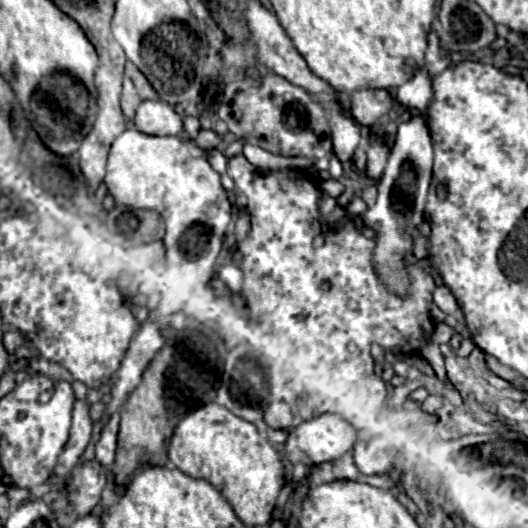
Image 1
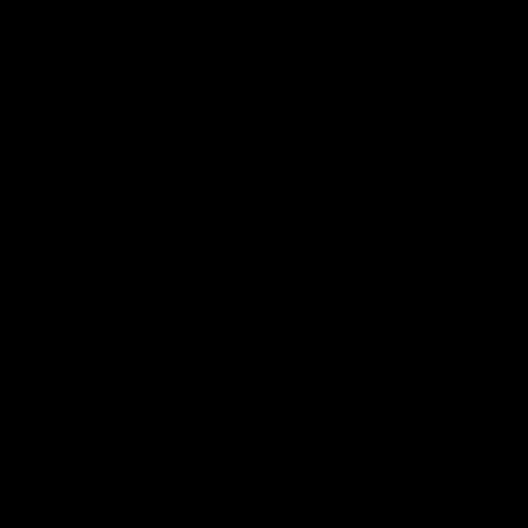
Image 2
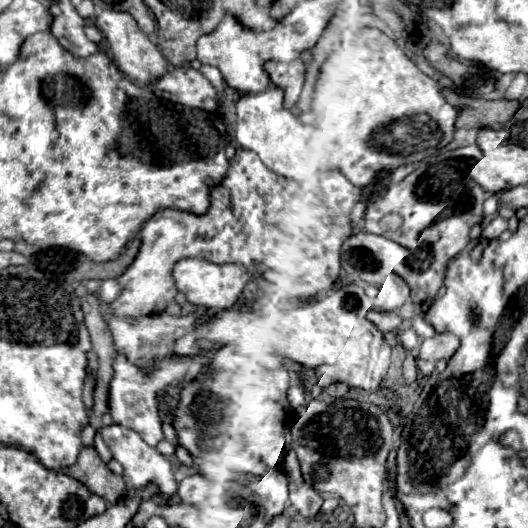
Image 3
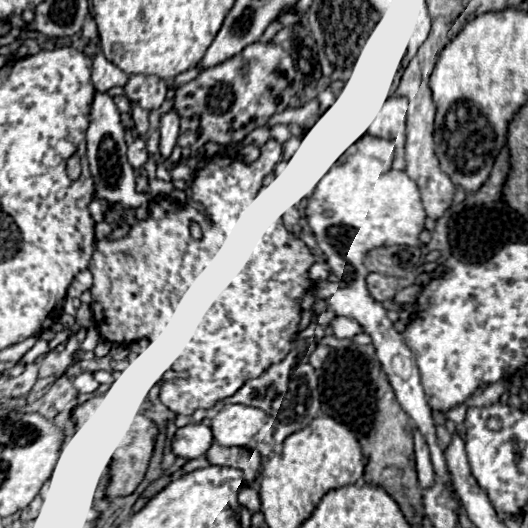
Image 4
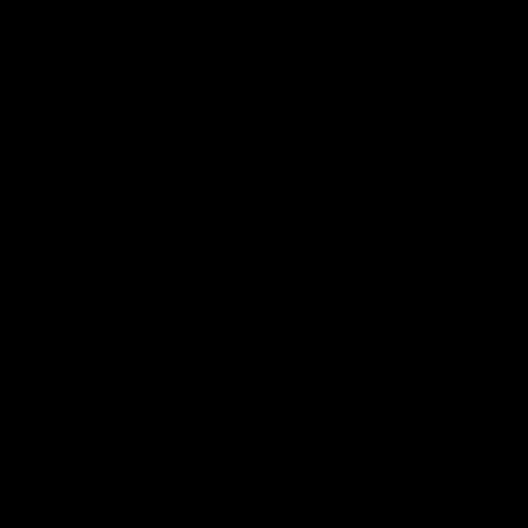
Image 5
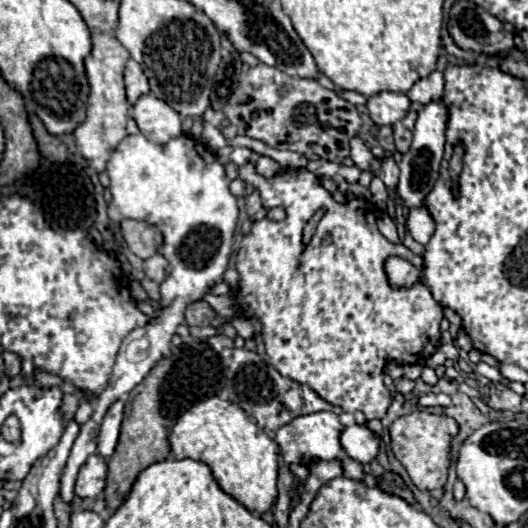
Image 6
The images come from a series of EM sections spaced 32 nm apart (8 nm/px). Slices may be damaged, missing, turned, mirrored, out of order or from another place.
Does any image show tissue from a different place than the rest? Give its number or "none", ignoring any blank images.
3

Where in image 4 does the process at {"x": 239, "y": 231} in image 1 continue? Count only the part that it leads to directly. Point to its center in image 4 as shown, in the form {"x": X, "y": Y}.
{"x": 290, "y": 219}

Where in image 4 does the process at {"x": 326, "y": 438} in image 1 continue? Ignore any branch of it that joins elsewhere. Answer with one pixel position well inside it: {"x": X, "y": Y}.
{"x": 237, "y": 426}

